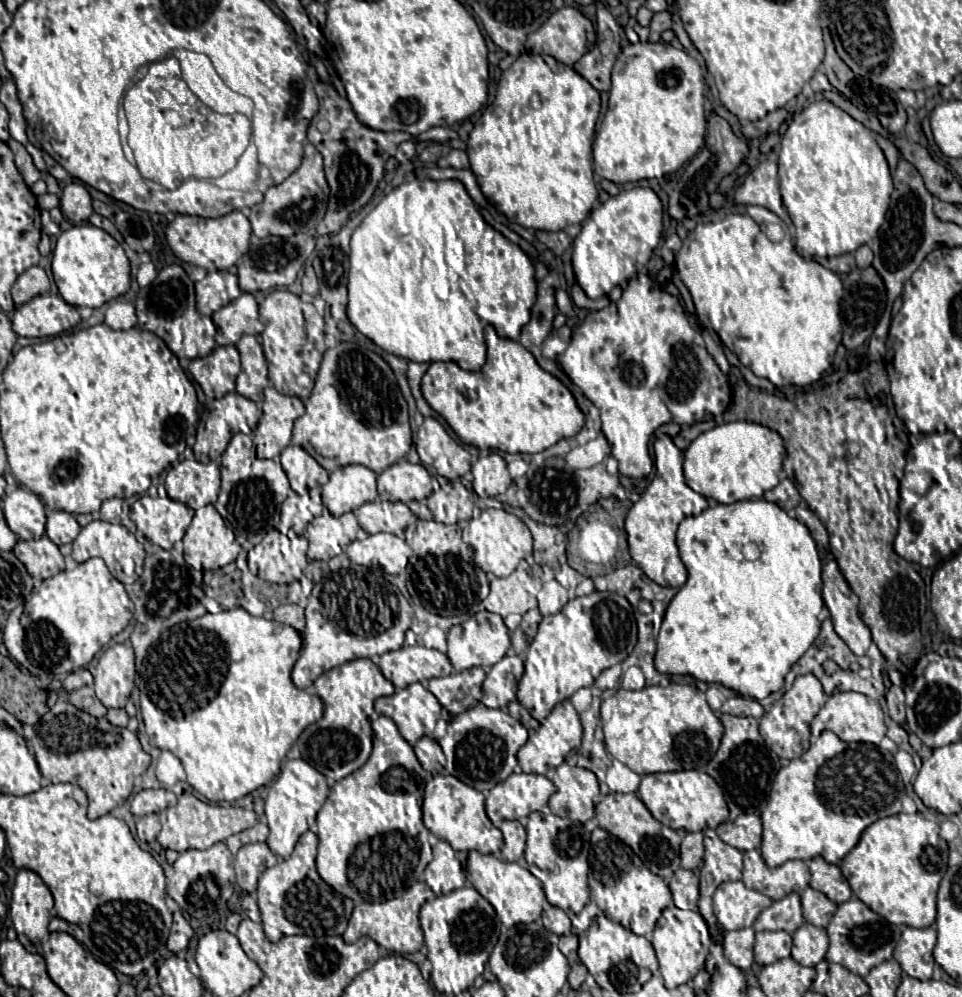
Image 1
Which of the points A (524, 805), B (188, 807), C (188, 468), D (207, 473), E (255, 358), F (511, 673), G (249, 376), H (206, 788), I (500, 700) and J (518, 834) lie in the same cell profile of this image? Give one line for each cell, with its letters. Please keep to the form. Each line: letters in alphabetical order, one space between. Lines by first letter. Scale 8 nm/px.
A
B
C D
E G
F I
H
J

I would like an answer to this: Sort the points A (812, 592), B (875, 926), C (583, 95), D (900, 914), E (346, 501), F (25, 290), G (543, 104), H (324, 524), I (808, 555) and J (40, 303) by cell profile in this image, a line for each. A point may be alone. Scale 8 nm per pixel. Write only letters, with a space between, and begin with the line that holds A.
A I
B
C G
D
E
F
H
J

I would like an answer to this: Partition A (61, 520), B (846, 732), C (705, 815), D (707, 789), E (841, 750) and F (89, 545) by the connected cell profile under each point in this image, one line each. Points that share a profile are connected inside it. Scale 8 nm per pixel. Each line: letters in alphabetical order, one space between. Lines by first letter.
A
B
C D
E
F

